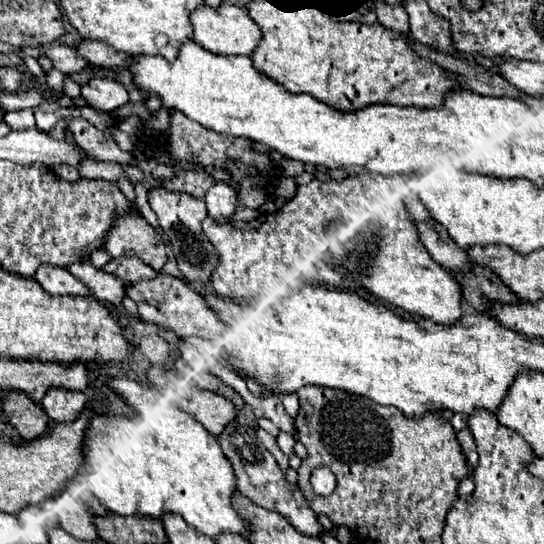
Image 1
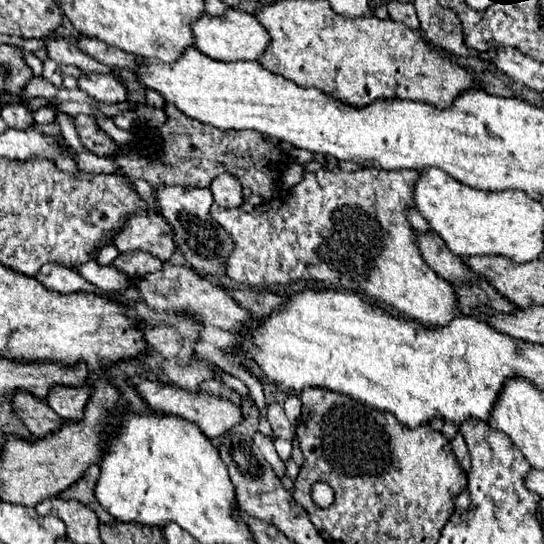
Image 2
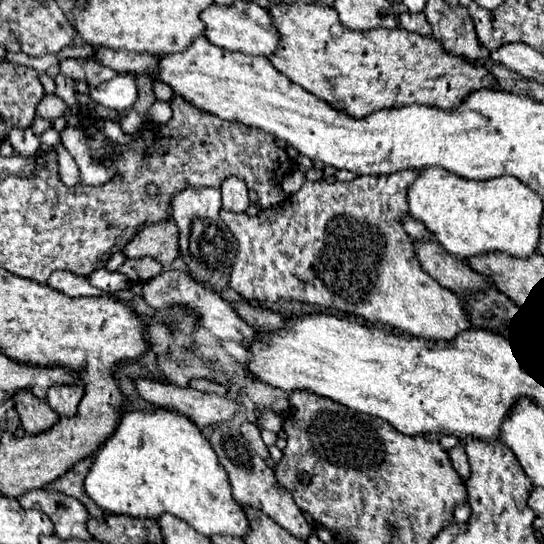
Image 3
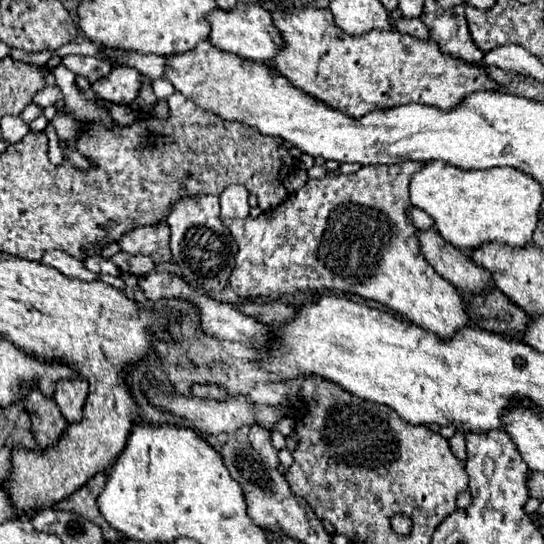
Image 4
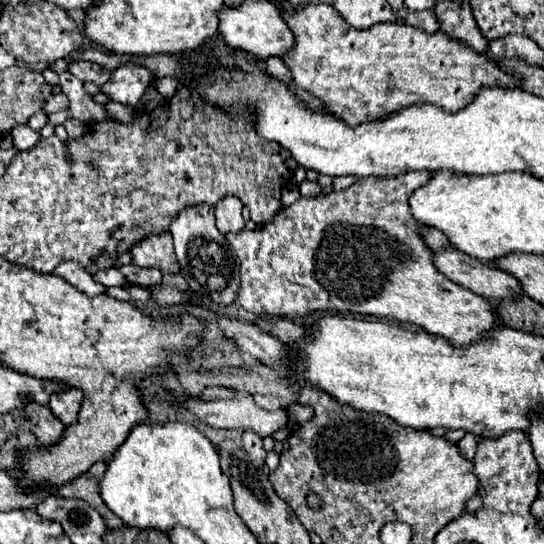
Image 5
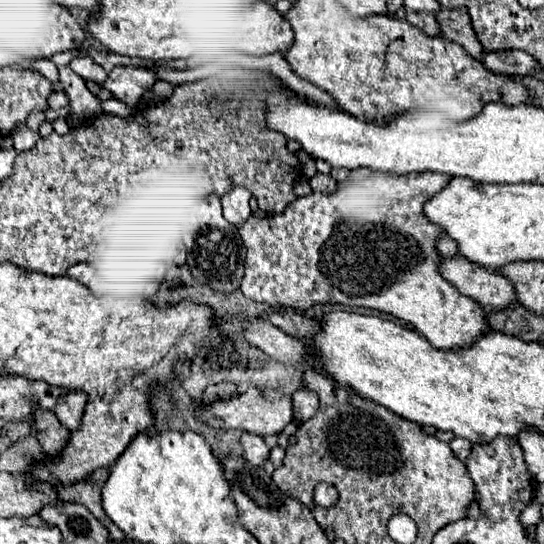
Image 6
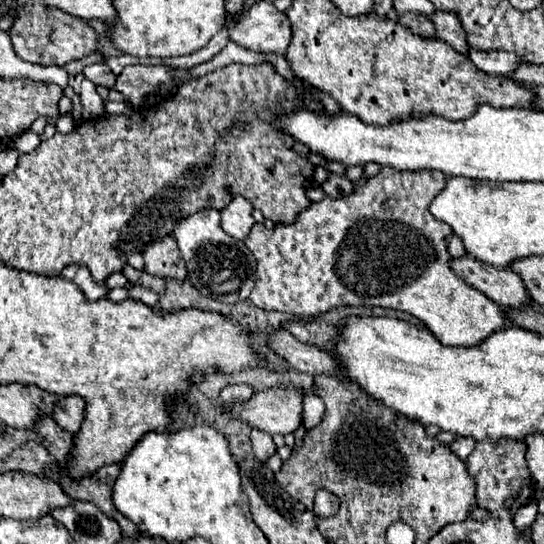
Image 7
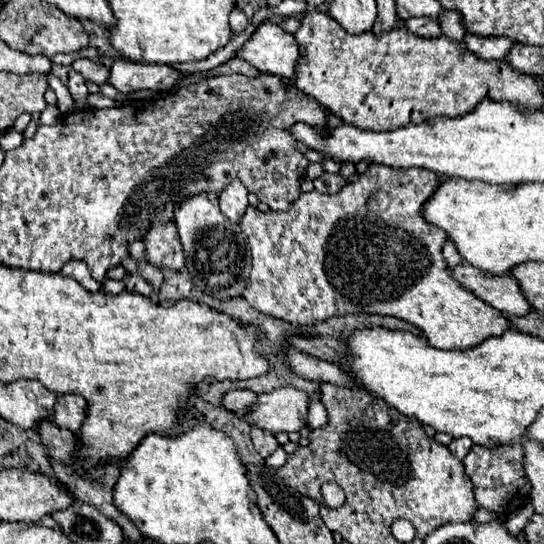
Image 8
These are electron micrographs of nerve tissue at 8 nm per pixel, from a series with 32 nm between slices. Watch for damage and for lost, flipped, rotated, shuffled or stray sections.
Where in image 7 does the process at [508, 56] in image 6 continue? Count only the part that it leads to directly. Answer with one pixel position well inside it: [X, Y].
[501, 62]

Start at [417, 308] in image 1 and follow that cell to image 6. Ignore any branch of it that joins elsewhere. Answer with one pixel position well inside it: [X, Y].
[362, 251]

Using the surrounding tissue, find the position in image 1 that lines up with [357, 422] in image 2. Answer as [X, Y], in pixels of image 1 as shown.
[358, 415]

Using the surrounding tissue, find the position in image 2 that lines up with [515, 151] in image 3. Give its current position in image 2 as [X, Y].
[519, 161]

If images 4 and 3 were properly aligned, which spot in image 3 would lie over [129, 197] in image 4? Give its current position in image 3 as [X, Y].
[139, 202]

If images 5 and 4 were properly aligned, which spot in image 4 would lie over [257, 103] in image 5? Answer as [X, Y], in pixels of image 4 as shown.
[258, 103]

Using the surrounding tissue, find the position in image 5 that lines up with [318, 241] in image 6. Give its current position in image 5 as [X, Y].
[311, 248]

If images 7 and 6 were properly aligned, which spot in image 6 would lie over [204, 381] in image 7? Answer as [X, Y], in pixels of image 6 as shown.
[191, 380]

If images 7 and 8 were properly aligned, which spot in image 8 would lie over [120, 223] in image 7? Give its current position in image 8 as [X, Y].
[115, 211]

